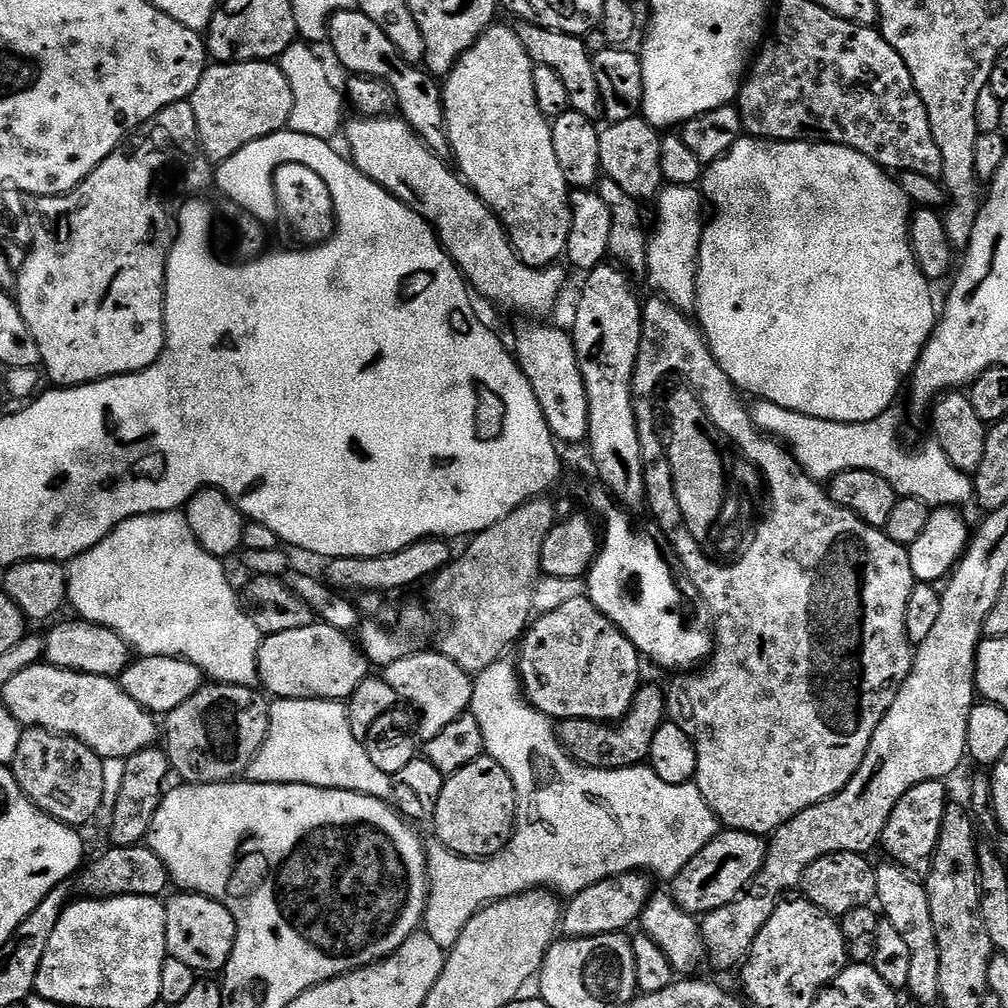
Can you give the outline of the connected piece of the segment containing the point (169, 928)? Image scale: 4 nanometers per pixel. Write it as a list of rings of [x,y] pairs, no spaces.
[[[181,891],[166,904],[166,946],[168,955],[186,962],[197,974],[223,973],[226,962],[234,950],[236,923],[218,901],[208,896],[198,896],[195,892]]]

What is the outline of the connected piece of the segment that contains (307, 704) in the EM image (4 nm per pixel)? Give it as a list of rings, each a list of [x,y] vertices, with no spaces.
[[[273,699],[268,710],[268,733],[246,776],[253,784],[337,788],[379,800],[388,800],[392,794],[392,777],[370,762],[362,741],[350,730],[348,705],[339,700]]]

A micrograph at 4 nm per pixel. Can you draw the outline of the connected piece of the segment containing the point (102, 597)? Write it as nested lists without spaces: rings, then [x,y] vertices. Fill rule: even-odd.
[[[183,511],[155,512],[145,516],[135,516],[126,522],[122,522],[102,542],[98,542],[90,550],[78,554],[73,560],[67,561],[66,571],[68,573],[68,604],[73,608],[75,615],[81,620],[88,620],[91,624],[106,626],[114,630],[124,641],[128,643],[129,649],[140,656],[179,656],[182,660],[190,661],[194,666],[204,671],[209,681],[217,684],[237,684],[247,688],[256,688],[261,683],[258,668],[258,658],[262,637],[260,628],[248,615],[241,597],[232,589],[228,581],[228,572],[224,569],[225,561],[211,554],[203,548],[194,538],[194,534],[188,525],[188,517]]]

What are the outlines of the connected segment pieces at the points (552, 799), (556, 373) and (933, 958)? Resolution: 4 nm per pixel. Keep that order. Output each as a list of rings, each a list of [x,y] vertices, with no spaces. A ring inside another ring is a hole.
[[[508,658],[499,660],[498,662],[494,662],[494,666],[486,666],[486,670],[475,673],[472,681],[472,707],[470,709],[471,716],[478,718],[478,727],[482,730],[486,755],[494,758],[494,762],[498,762],[502,766],[502,770],[506,770],[514,782],[514,790],[516,791],[516,825],[512,831],[510,842],[500,851],[498,856],[489,856],[487,860],[471,860],[465,856],[449,852],[435,838],[429,839],[426,844],[426,855],[428,858],[428,905],[424,911],[422,928],[430,938],[434,938],[434,942],[438,942],[438,946],[442,946],[446,950],[451,950],[454,947],[462,934],[462,930],[466,926],[466,922],[470,922],[472,915],[480,911],[485,904],[493,904],[496,900],[505,900],[529,890],[551,890],[561,897],[571,898],[578,895],[582,890],[586,890],[586,886],[590,886],[594,882],[605,880],[618,874],[626,874],[627,872],[641,871],[645,874],[651,874],[656,878],[659,878],[659,876],[671,878],[677,876],[682,870],[682,866],[686,866],[686,862],[690,862],[690,858],[694,858],[694,854],[701,852],[716,837],[718,831],[716,815],[710,810],[706,798],[702,798],[702,794],[696,788],[695,783],[671,784],[670,782],[662,782],[662,778],[658,778],[658,774],[654,774],[651,766],[637,766],[635,768],[587,768],[584,764],[579,764],[577,760],[573,760],[568,755],[568,751],[560,745],[558,728],[552,717],[542,714],[525,700],[524,690],[520,687],[520,674],[517,665],[513,661],[511,664],[510,660]]]
[[[544,322],[529,324],[532,325],[516,336],[514,355],[534,390],[534,398],[538,398],[538,406],[542,406],[548,428],[557,441],[565,440],[568,444],[587,441],[588,399],[571,335],[565,329],[563,332],[560,328],[547,328]]]
[[[895,862],[883,863],[884,864],[877,863],[875,865],[875,903],[878,905],[883,919],[888,920],[890,926],[894,926],[894,930],[898,930],[898,934],[902,934],[902,938],[906,941],[906,947],[910,949],[910,982],[906,989],[907,995],[912,995],[920,1004],[933,1003],[935,1005],[940,999],[940,983],[938,982],[938,966],[940,965],[940,959],[938,958],[938,938],[934,934],[934,918],[930,918],[930,898],[928,897],[928,889],[915,875],[913,875],[913,873],[903,868],[902,865]]]

